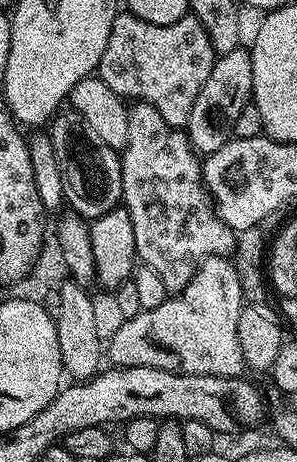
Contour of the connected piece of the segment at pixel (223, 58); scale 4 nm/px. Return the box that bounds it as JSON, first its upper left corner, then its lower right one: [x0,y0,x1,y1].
[185,46,253,152]

